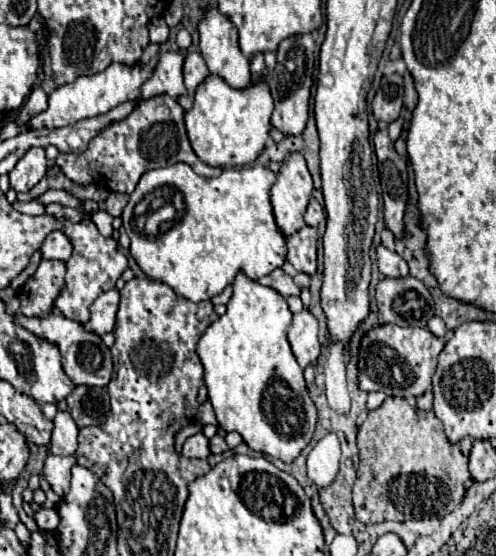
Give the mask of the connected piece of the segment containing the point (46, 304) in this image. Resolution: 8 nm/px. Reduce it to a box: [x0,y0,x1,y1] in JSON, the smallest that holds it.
[19,259,65,317]

